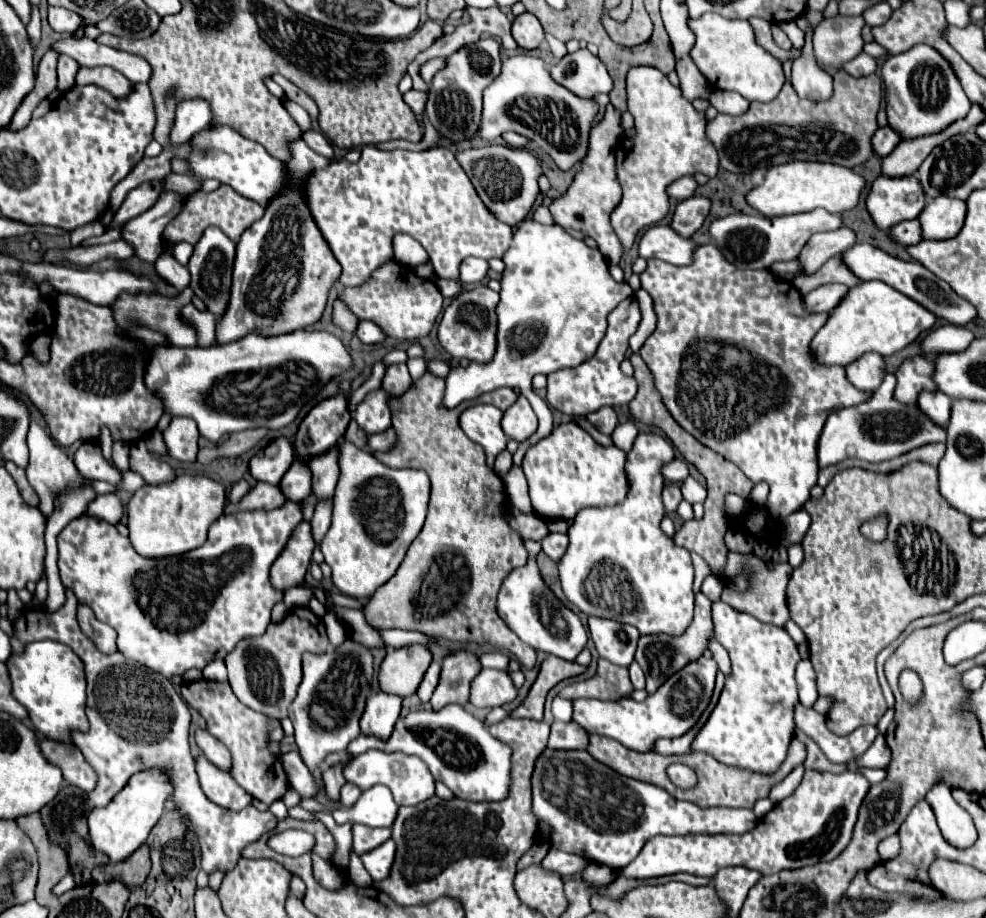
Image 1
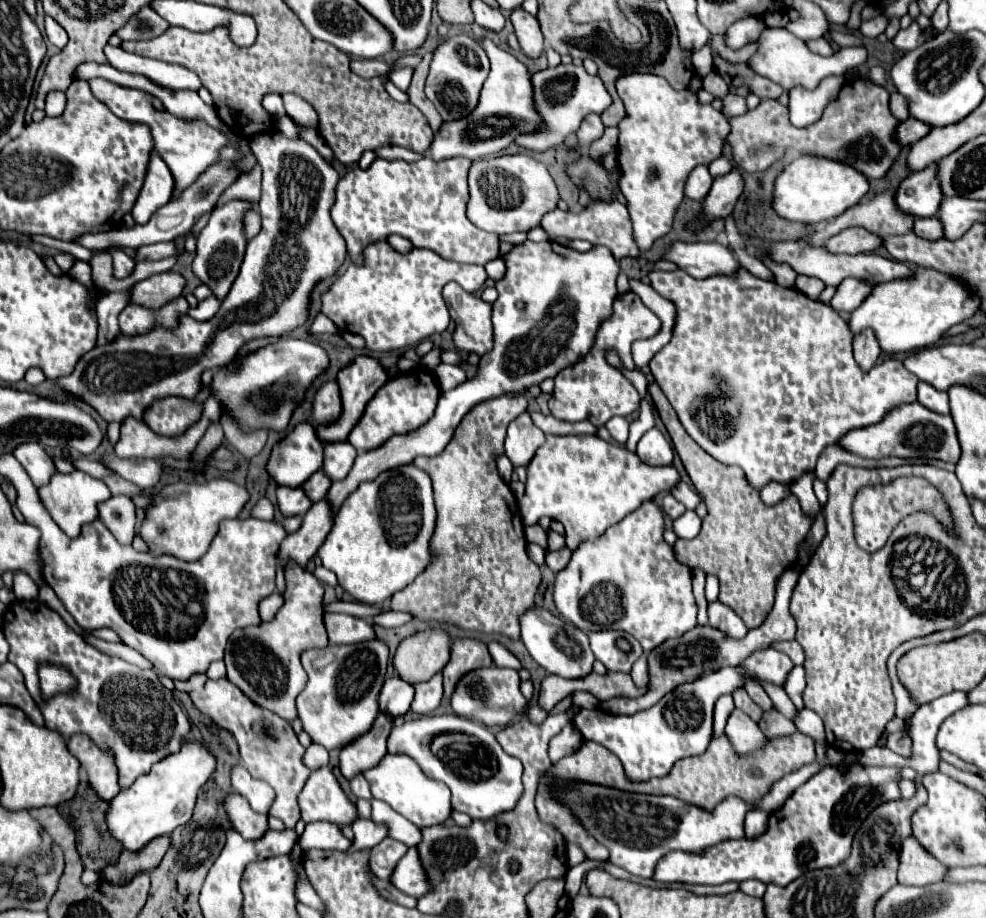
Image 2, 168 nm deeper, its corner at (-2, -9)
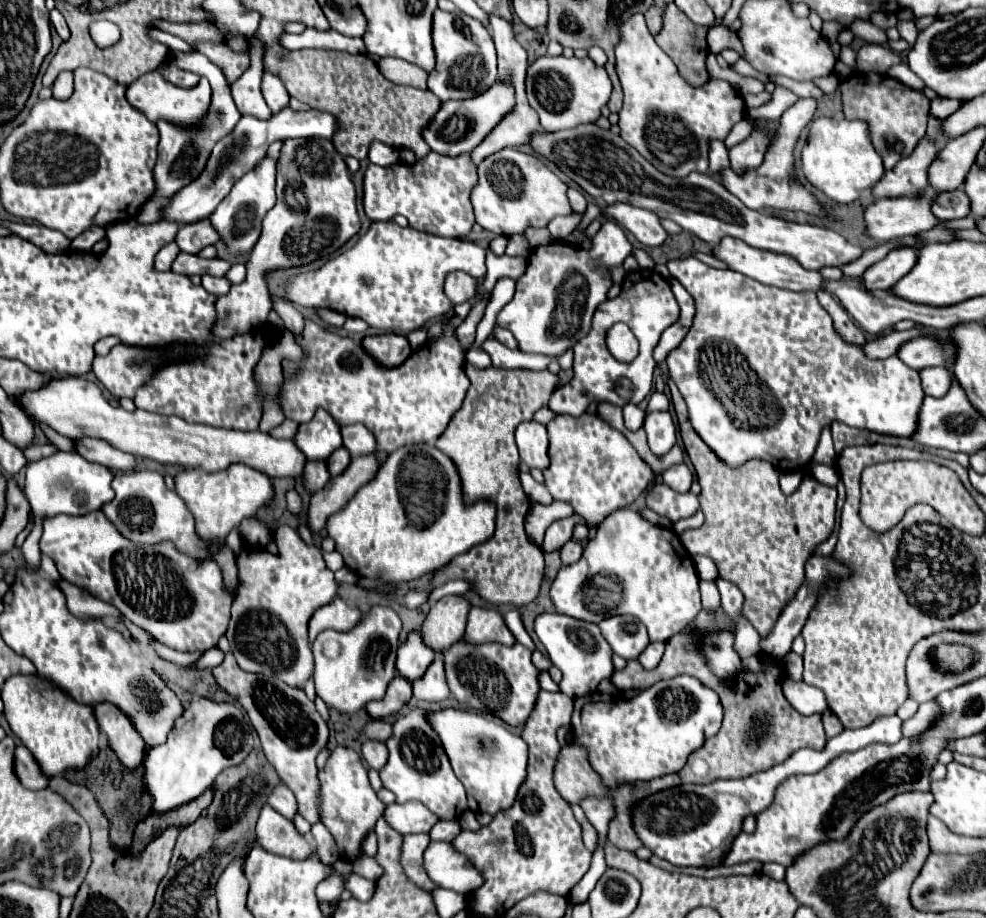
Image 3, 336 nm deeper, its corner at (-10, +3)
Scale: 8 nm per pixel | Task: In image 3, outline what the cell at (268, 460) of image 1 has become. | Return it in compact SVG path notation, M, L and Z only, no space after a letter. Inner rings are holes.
M317 409L315 417L309 423L299 425L293 441L307 461L327 461L333 451L341 447L339 425L327 415L327 411Z

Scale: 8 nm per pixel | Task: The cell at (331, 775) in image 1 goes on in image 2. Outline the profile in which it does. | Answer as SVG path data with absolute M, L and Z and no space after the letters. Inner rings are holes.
M377 715L375 727L371 727L371 731L363 735L363 739L355 739L351 747L343 747L341 773L347 779L357 775L359 771L367 771L369 767L379 763L379 759L383 759L383 755L387 753L385 741L391 733L391 727L393 727L393 719L387 719L387 715Z

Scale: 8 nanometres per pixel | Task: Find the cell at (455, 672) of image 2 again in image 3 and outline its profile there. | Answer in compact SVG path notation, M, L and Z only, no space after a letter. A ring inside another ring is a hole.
M473 607L469 611L467 619L467 631L463 635L465 643L477 645L477 643L501 643L501 645L513 645L515 639L509 633L509 629L503 623L503 617L495 609L481 609Z

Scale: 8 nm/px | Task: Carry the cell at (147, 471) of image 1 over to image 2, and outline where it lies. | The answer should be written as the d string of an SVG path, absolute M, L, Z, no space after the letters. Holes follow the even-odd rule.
M103 453L101 463L141 489L151 489L161 475L161 465L155 459L119 459L115 453Z

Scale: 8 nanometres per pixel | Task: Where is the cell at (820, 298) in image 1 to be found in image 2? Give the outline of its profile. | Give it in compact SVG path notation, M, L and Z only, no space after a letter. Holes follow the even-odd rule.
M845 279L839 287L835 297L831 299L831 307L835 311L855 311L863 299L873 291L873 283L867 281L859 281L859 279Z

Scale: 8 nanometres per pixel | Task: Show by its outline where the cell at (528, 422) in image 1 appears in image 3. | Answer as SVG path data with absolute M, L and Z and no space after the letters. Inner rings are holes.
M523 421L515 429L515 443L519 449L519 457L525 465L545 469L549 465L547 457L547 427L537 421Z

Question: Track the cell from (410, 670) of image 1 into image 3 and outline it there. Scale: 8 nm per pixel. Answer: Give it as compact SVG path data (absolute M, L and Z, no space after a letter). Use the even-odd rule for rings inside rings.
M443 597L431 611L421 625L421 637L427 647L435 653L443 653L447 647L457 643L465 633L465 621L471 605L463 597Z

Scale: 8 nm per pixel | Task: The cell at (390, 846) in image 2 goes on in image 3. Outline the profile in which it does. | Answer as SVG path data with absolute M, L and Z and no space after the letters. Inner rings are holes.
M415 833L415 835L403 835L401 843L401 867L403 871L409 871L409 879L421 887L421 889L435 889L431 879L427 879L427 873L423 871L423 851L429 843L429 835Z

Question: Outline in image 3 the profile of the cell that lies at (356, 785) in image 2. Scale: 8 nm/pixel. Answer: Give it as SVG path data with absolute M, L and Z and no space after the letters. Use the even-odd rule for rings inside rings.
M365 741L363 743L363 761L375 769L381 771L383 765L387 763L387 747L381 741Z

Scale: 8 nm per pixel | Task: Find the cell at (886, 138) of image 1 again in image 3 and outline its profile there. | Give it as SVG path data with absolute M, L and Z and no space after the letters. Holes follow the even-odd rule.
M933 99L931 107L929 107L929 115L937 117L937 119L945 119L951 113L955 113L959 109L961 103L955 103L955 99Z

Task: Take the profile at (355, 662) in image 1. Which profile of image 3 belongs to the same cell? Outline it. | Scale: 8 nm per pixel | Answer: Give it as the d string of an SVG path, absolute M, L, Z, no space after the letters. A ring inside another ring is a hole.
M373 607L367 615L363 615L363 623L359 623L359 627L353 627L347 633L339 631L319 633L317 639L313 641L317 697L321 697L329 709L339 711L343 715L361 711L369 701L383 699L387 685L395 677L399 631L401 631L401 619L391 607ZM327 641L335 641L341 649L335 659L325 657L323 653L323 645Z

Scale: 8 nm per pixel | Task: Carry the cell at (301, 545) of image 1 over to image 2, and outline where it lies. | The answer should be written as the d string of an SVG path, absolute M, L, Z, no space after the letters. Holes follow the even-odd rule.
M321 499L319 503L313 503L313 507L303 515L303 523L299 531L287 535L281 543L279 561L283 565L283 559L293 559L301 567L307 565L307 561L317 553L325 537L329 535L333 527L333 511L327 499Z

